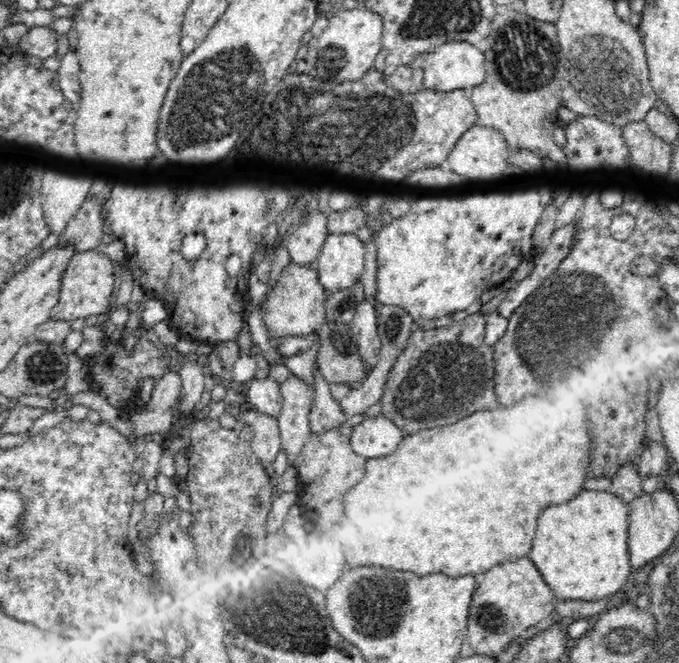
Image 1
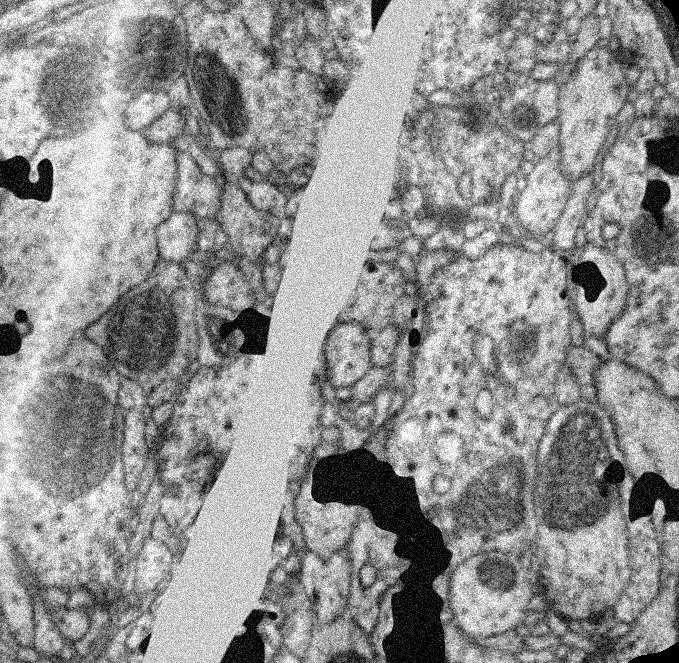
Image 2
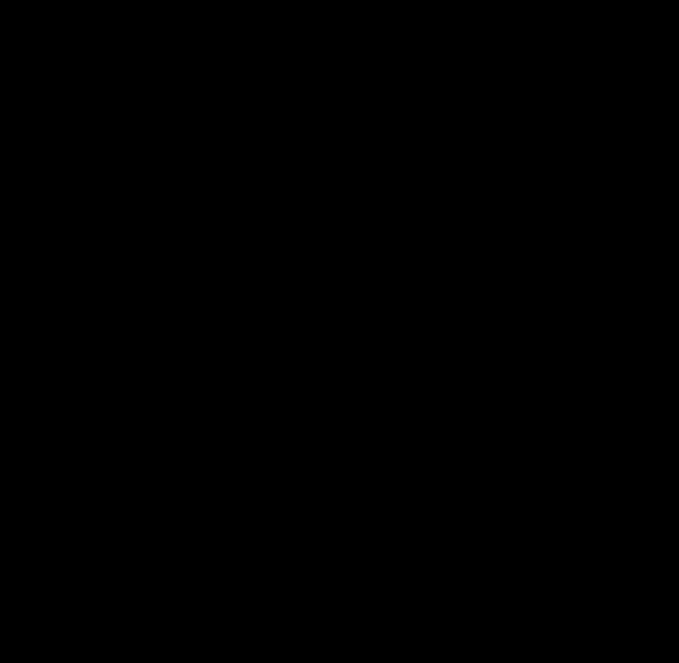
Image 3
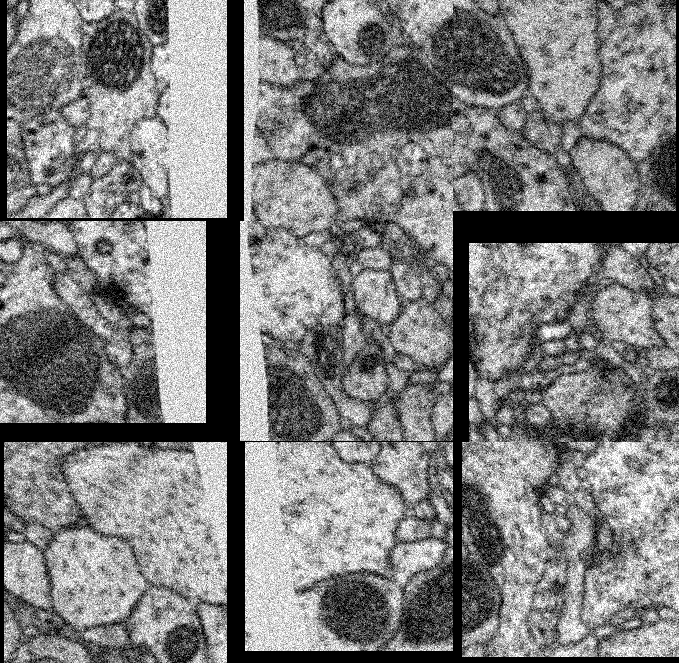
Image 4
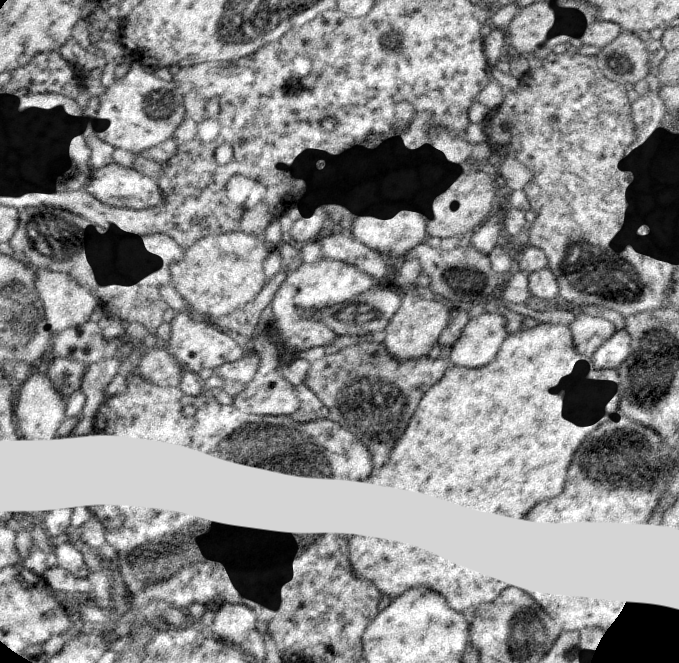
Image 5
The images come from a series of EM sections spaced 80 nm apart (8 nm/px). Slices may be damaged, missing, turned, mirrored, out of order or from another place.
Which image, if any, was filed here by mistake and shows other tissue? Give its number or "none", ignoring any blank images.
none

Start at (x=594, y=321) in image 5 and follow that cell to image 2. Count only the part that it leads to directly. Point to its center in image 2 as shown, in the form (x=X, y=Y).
(x=172, y=124)

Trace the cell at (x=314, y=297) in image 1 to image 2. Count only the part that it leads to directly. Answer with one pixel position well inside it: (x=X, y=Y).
(x=371, y=290)

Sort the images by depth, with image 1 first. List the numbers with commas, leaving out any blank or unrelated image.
1, 4, 2, 5

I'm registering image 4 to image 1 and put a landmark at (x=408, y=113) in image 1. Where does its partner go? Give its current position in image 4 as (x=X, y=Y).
(x=306, y=96)

